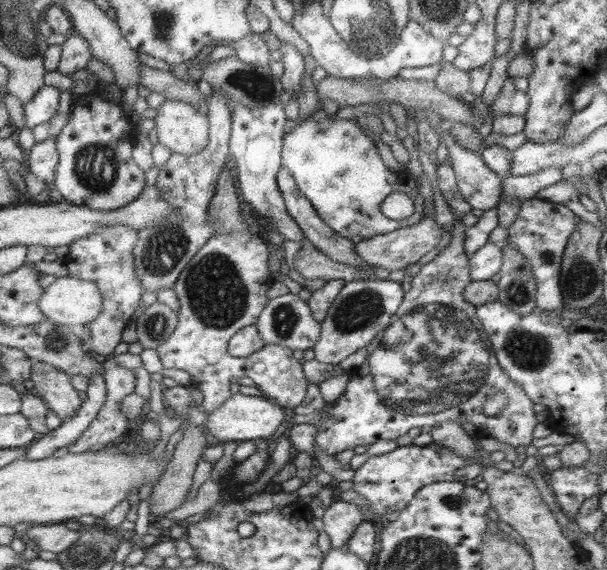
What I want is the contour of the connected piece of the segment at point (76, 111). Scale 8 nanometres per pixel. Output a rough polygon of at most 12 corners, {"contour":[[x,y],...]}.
{"contour":[[72,101],[54,136],[62,200],[113,211],[145,173],[119,104]]}

